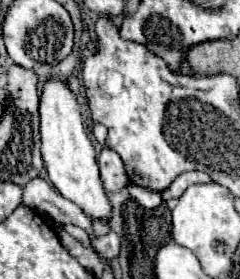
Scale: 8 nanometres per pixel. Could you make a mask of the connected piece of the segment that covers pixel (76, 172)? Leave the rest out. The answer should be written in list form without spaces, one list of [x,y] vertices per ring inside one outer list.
[[[48,78],[42,86],[40,98],[40,134],[42,134],[42,158],[48,170],[48,178],[54,188],[74,204],[78,204],[90,218],[100,218],[104,222],[110,220],[110,202],[102,188],[96,152],[86,136],[84,120],[80,114],[78,100],[68,84],[60,78]]]

